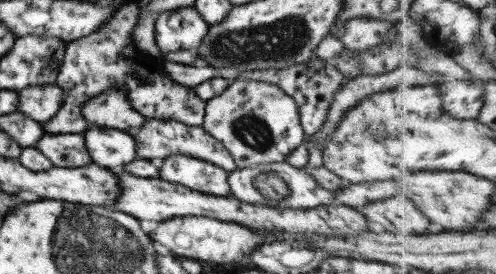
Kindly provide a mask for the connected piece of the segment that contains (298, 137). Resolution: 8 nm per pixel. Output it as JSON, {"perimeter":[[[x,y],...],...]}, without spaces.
{"perimeter":[[[253,75],[246,80],[235,80],[223,94],[205,101],[204,130],[219,140],[232,155],[238,169],[268,165],[286,161],[288,155],[299,147],[305,139],[305,132],[300,124],[298,107],[292,96],[284,93],[278,86],[261,82]]]}

